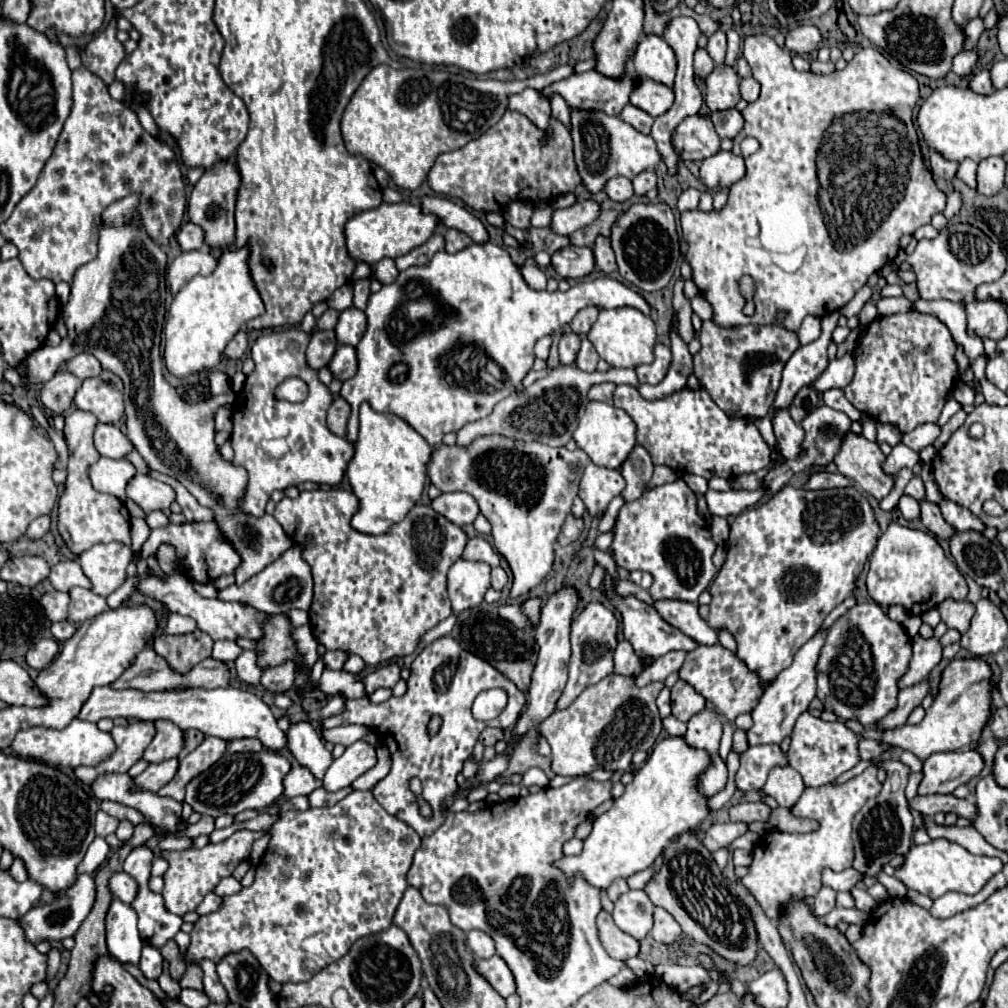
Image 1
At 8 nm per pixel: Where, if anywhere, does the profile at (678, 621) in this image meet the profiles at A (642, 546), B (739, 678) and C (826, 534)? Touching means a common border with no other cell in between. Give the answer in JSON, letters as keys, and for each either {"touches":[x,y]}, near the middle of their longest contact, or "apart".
{"A":{"touches":[674,599]},"B":{"touches":[707,644]},"C":{"touches":[710,626]}}

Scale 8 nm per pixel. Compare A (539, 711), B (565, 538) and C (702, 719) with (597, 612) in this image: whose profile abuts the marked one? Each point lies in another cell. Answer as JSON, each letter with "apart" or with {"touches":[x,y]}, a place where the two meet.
{"A":{"touches":[567,663]},"B":"apart","C":"apart"}

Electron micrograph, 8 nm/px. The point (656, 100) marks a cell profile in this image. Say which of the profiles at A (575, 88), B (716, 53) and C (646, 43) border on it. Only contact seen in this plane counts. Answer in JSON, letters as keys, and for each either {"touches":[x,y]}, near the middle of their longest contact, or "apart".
{"A":{"touches":[634,89]},"B":"apart","C":{"touches":[657,81]}}

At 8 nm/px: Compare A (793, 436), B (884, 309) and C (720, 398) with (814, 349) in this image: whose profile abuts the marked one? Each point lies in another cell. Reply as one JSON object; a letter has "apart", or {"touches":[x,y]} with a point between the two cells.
{"A":{"touches":[781,407]},"B":"apart","C":{"touches":[781,374]}}

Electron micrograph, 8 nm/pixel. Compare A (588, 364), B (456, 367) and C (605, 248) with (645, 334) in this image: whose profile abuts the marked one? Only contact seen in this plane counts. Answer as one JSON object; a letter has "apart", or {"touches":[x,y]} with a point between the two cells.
{"A":{"touches":[593,346]},"B":{"touches":[626,306]},"C":"apart"}

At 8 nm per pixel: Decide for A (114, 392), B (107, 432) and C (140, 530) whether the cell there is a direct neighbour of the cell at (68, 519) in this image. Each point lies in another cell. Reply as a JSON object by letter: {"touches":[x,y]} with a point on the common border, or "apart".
{"A":{"touches":[87,411]},"B":{"touches":[94,442]},"C":{"touches":[129,531]}}

